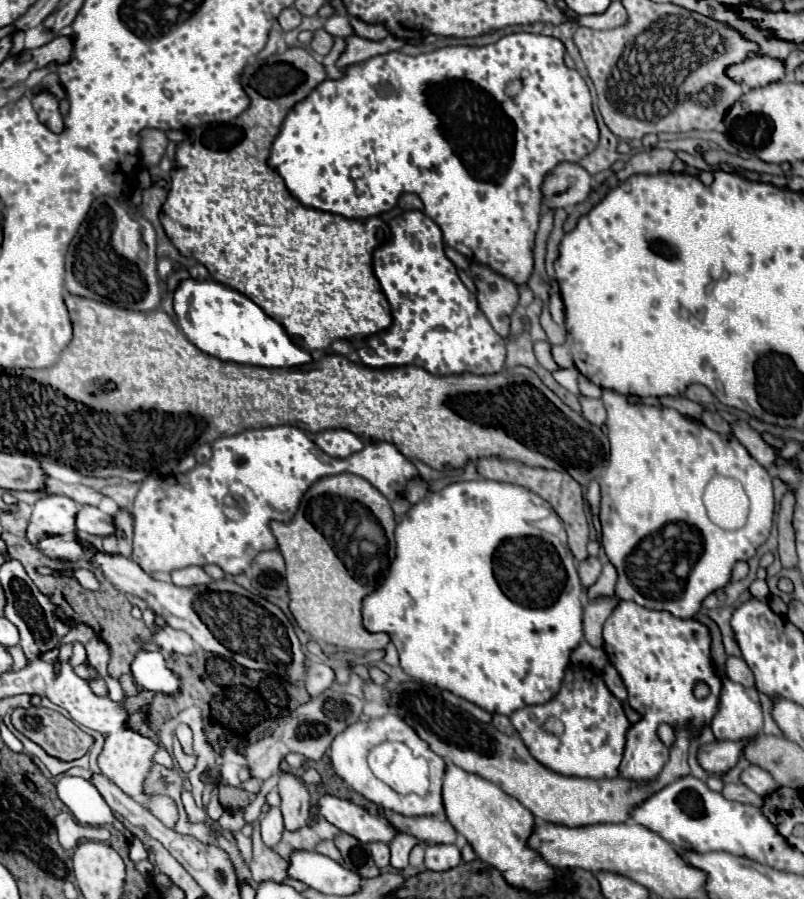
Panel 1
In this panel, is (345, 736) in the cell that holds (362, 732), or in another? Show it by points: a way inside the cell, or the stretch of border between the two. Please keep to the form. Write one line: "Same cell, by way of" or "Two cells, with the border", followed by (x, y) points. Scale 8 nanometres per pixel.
Same cell, by way of (353, 736)

